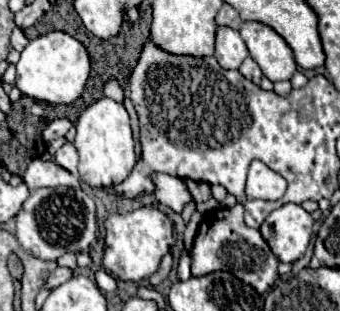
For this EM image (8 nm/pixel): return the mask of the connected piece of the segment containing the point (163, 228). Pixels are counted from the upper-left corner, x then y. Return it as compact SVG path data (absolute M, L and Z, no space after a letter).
M141 207L131 213L115 213L105 221L105 251L101 265L119 281L141 283L159 269L159 263L169 253L171 243L173 223L163 211L155 207Z

